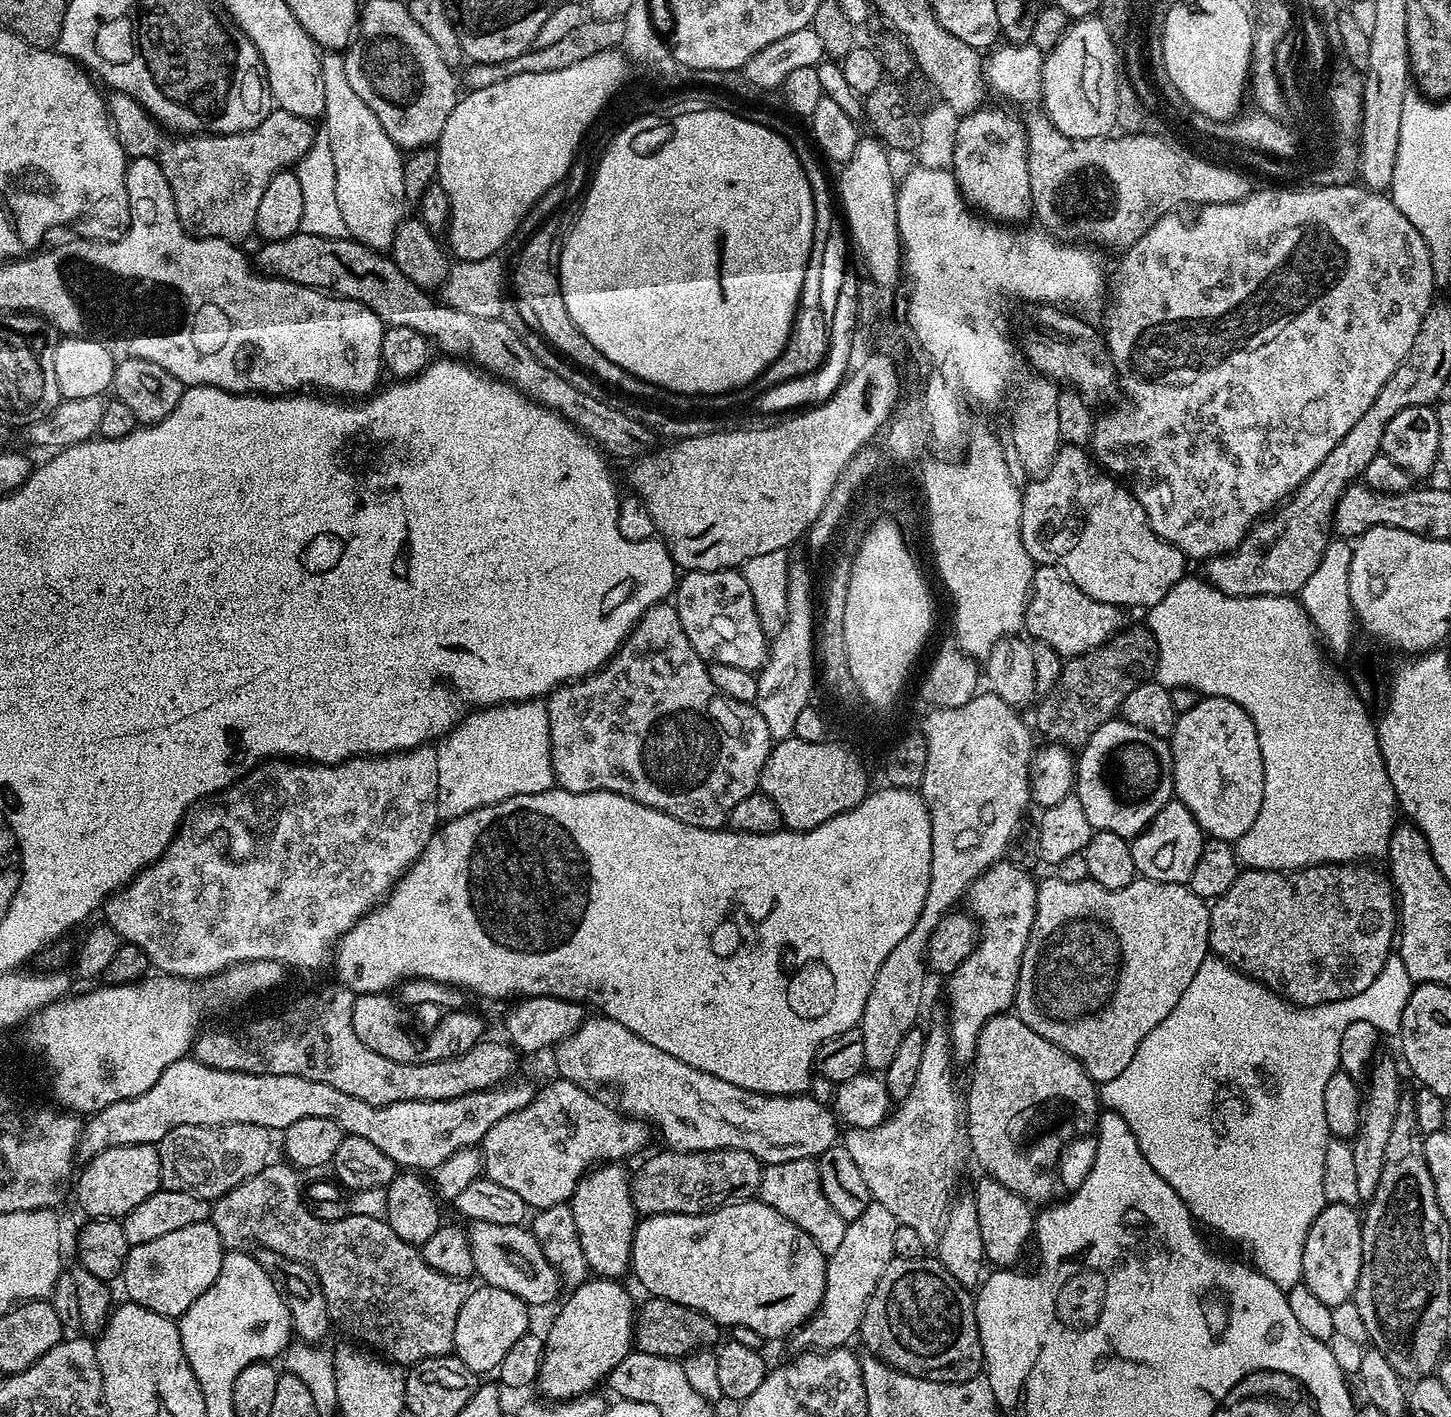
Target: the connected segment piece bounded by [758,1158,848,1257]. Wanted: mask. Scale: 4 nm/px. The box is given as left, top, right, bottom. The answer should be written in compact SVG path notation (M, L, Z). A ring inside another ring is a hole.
M815 1159L767 1165L760 1174L758 1199L761 1204L790 1218L794 1226L806 1230L806 1234L810 1234L810 1238L814 1238L816 1245L824 1251L825 1257L832 1256L834 1250L838 1250L842 1237L846 1235L847 1223L840 1217L838 1210L826 1202L826 1194L822 1194L820 1166Z

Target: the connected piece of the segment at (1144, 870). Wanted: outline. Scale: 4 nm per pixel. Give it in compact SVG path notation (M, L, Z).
M1170 799L1148 825L1131 841L1134 866L1145 880L1157 880L1167 884L1187 884L1202 850L1206 833L1198 826L1194 814L1178 799Z

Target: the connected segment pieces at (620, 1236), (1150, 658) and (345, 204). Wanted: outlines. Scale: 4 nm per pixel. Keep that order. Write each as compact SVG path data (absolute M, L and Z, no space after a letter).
M616 1162L597 1166L578 1182L570 1201L574 1222L578 1226L578 1238L582 1242L582 1254L586 1254L589 1269L600 1278L620 1278L629 1271L632 1263L632 1235L636 1233L638 1213L632 1205L632 1185L630 1172Z
M1146 626L1127 628L1117 632L1102 646L1063 661L1056 685L1043 693L1044 701L1036 708L1035 727L1038 732L1040 727L1041 734L1048 736L1044 738L1051 738L1065 746L1083 746L1094 734L1094 730L1098 730L1098 726L1119 713L1126 694L1130 694L1130 690L1145 683L1153 675L1156 666L1156 639L1152 637L1152 631Z
M332 50L327 54L321 55L320 65L322 66L322 82L326 90L326 106L322 123L328 131L326 146L330 154L334 154L334 178L336 179L336 193L338 194L338 210L342 210L342 222L346 222L348 236L357 240L359 244L365 244L367 248L377 250L391 249L394 242L394 234L398 230L400 221L405 219L406 199L404 197L404 161L401 149L397 148L396 143L382 130L382 122L358 98L352 87L350 78L346 78L346 66L344 65L343 55L339 51Z

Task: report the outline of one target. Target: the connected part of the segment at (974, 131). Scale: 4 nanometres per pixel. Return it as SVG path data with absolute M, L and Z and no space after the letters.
M981 106L976 111L961 115L957 119L957 134L954 138L950 171L956 177L956 183L960 185L960 192L964 195L965 201L977 213L983 214L989 221L999 222L1004 226L1016 226L1019 220L1033 215L1028 165L1028 130L1023 119L1019 120L1018 117L1011 116L1000 108L988 107Z

